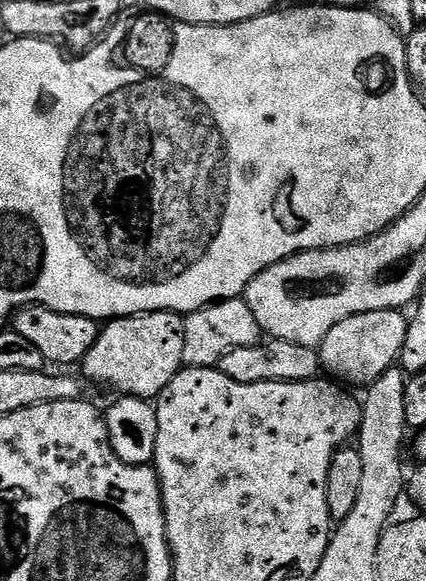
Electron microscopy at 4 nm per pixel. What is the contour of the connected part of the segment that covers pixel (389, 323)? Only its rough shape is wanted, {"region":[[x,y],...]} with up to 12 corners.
{"region":[[365,311],[322,340],[323,369],[368,386],[407,337],[403,311]]}

